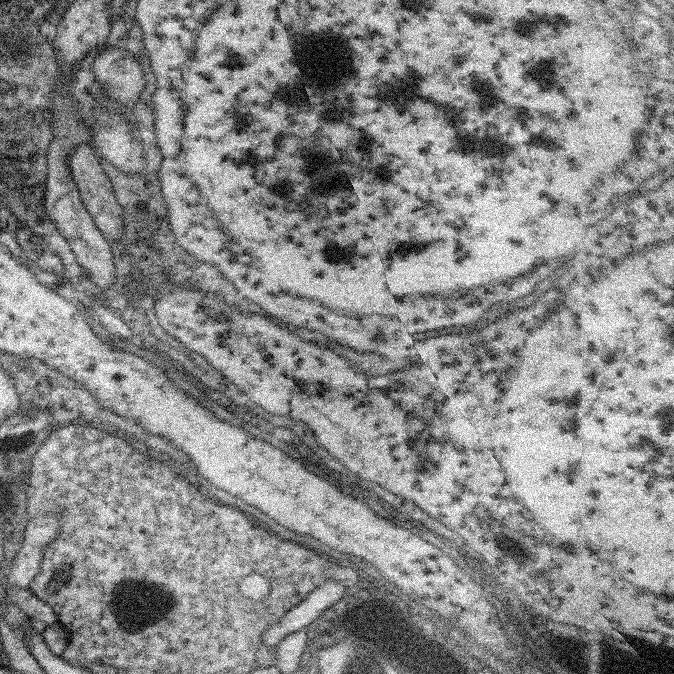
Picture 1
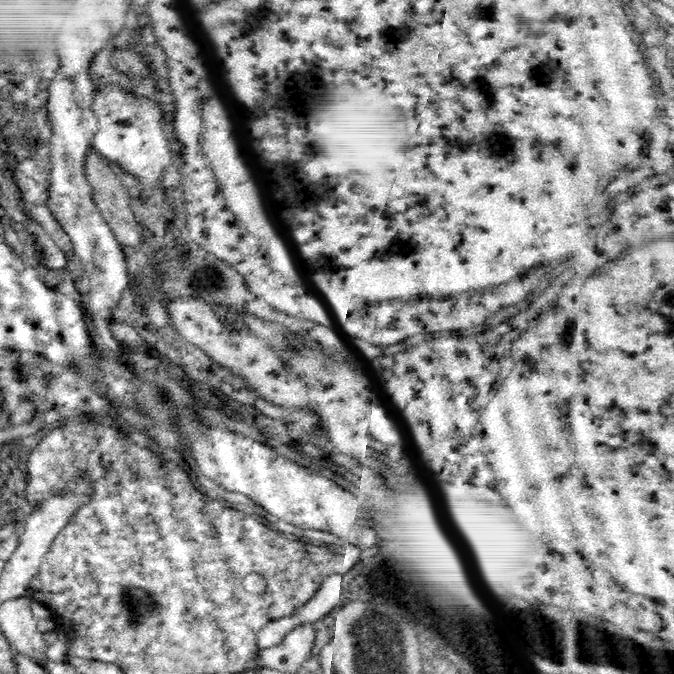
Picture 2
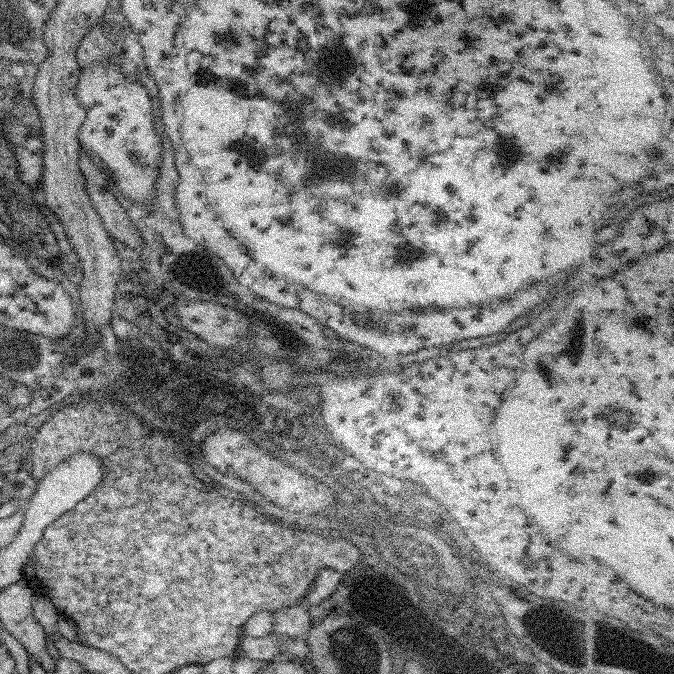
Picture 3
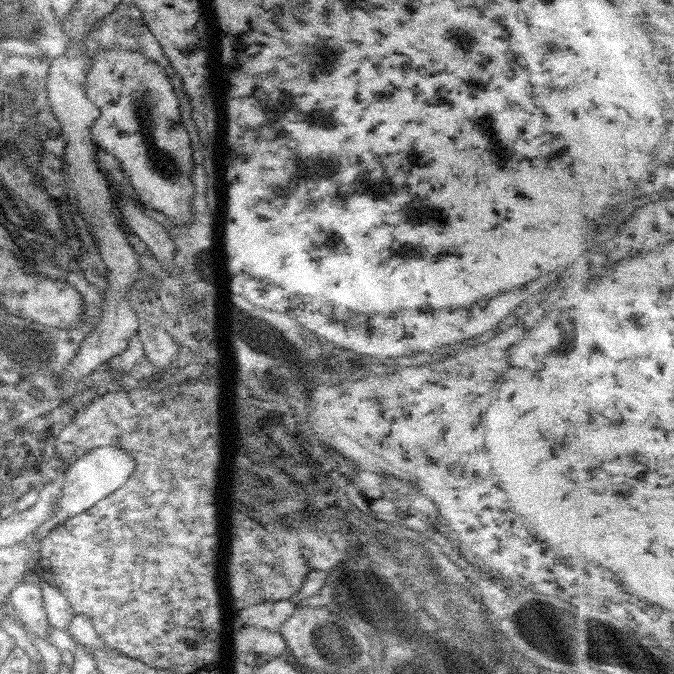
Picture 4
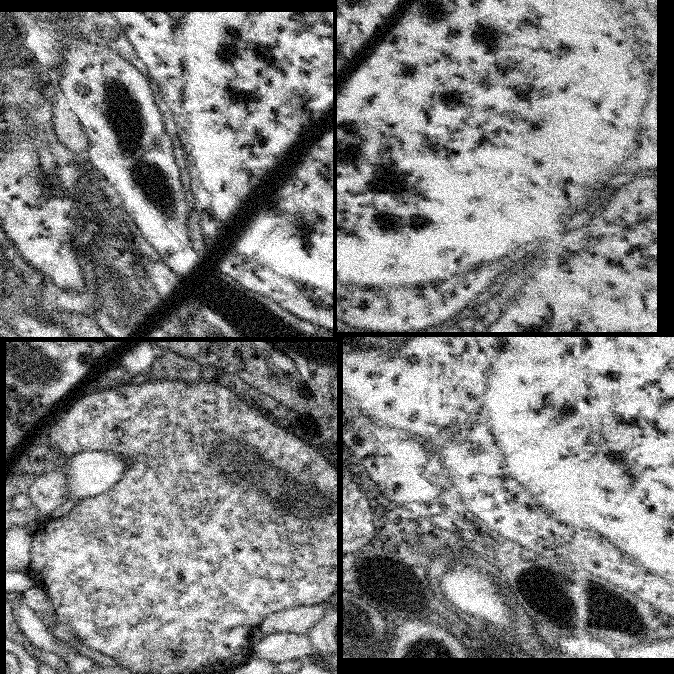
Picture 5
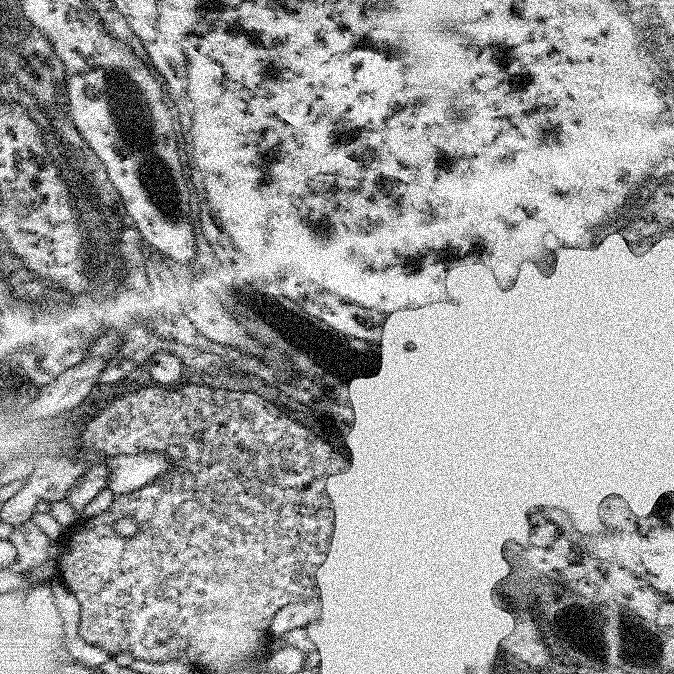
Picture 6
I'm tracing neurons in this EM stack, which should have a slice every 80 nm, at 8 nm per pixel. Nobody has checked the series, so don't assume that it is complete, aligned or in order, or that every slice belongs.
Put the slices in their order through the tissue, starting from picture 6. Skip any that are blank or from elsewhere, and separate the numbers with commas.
6, 5, 4, 3, 2, 1

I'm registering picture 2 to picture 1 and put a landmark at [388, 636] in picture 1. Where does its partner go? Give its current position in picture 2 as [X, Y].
[405, 601]

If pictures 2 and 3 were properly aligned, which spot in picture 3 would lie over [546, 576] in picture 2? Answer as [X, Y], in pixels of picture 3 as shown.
[564, 581]

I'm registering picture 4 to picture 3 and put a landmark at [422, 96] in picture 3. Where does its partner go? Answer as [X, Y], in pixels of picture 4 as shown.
[413, 96]

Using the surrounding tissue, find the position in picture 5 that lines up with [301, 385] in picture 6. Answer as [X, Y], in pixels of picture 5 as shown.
[280, 382]

